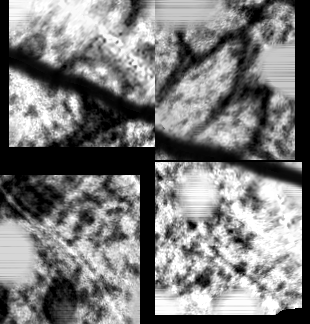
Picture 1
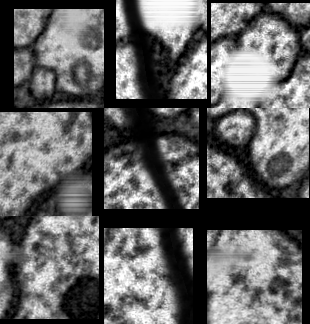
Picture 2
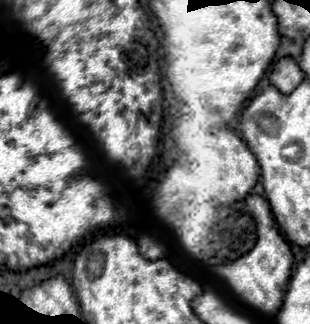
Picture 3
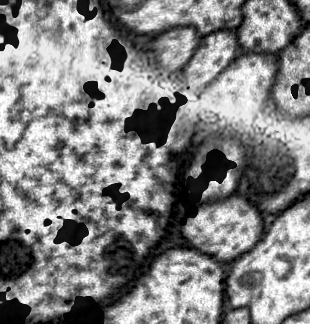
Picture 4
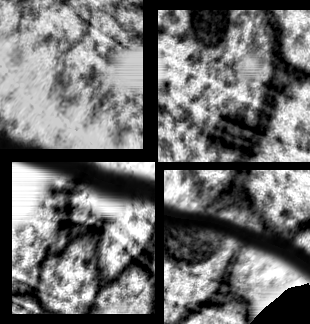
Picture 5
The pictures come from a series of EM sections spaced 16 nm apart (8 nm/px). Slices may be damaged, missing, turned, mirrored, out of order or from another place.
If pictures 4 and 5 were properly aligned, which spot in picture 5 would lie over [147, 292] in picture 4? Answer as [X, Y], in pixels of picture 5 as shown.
[274, 142]

